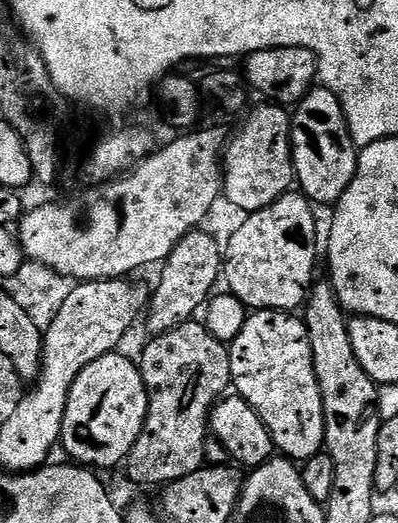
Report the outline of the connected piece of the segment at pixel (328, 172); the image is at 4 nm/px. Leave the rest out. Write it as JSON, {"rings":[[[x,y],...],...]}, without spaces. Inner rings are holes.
{"rings":[[[315,86],[293,108],[290,117],[290,148],[294,178],[301,194],[314,205],[338,203],[340,197],[344,197],[344,189],[348,189],[354,180],[359,148],[352,141],[340,101],[325,87]]]}

